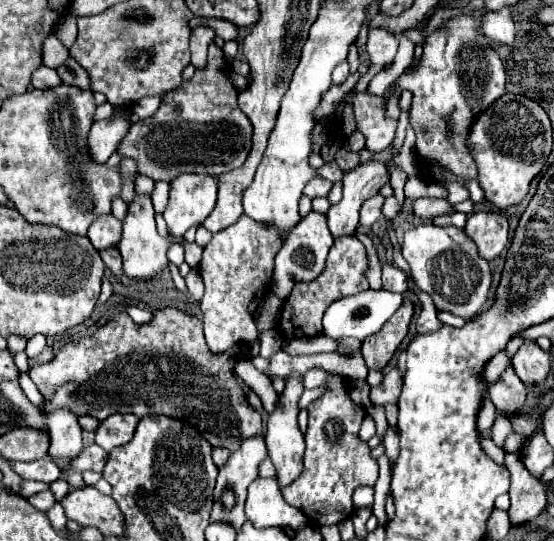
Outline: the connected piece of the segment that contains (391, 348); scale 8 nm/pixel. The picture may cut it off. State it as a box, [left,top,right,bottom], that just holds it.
[361,298,413,370]

